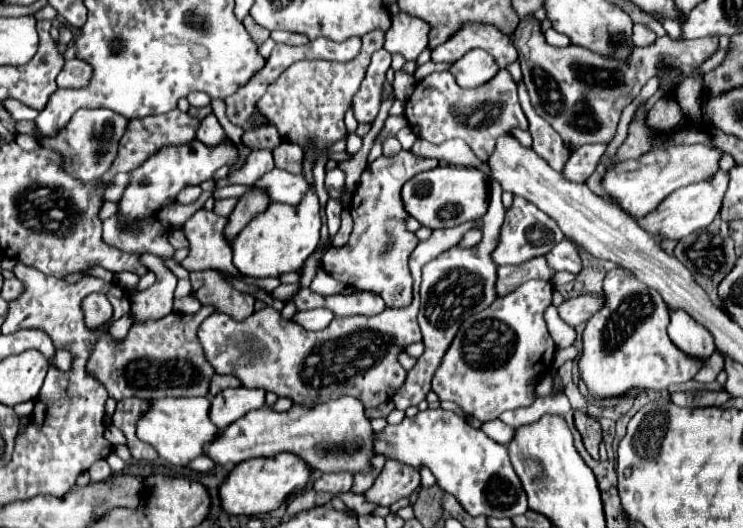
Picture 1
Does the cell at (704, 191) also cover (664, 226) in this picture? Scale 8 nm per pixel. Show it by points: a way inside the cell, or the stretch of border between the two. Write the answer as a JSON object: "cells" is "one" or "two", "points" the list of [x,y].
{"cells":"one","points":[[692,206],[677,216]]}

